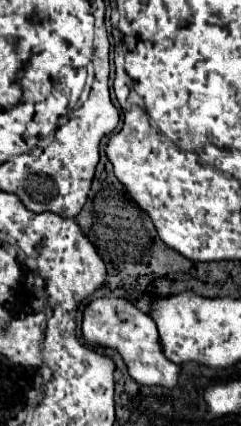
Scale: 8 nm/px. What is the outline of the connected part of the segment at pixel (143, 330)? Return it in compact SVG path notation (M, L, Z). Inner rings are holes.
M99 297L91 301L83 311L83 339L87 345L115 349L129 371L129 377L135 379L141 387L165 387L165 389L177 389L179 387L179 373L181 369L165 359L159 347L159 333L149 319L135 303L123 297Z

